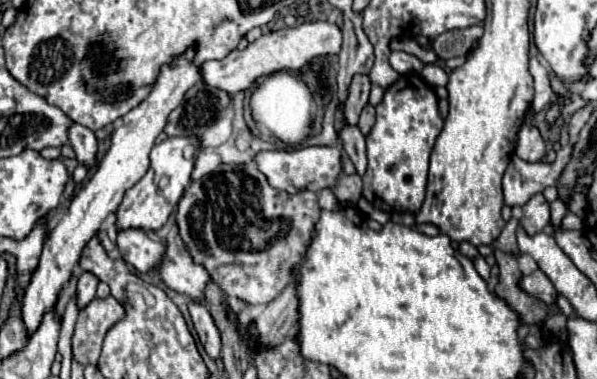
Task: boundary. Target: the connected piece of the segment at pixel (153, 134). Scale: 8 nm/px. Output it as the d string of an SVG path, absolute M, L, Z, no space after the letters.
M196 45L188 47L178 57L172 57L170 65L164 65L160 69L150 95L138 107L134 107L132 111L128 111L122 117L124 127L116 129L112 133L112 145L110 145L108 153L104 155L104 159L98 163L96 173L92 173L82 183L82 187L76 191L76 195L68 207L68 215L64 215L62 221L50 231L48 241L42 251L42 257L40 257L40 263L38 263L36 271L32 273L30 285L24 291L24 299L22 299L22 319L24 319L30 333L34 333L38 329L42 315L48 309L52 309L54 303L58 301L62 285L66 285L68 279L72 277L74 267L78 265L78 259L80 259L80 253L82 253L86 241L90 241L92 235L100 229L102 221L112 211L118 209L126 189L130 189L132 185L136 185L144 177L144 173L148 169L148 153L154 147L156 137L164 131L170 111L180 105L184 93L202 77L202 69L198 65L194 65L194 55L196 55Z

